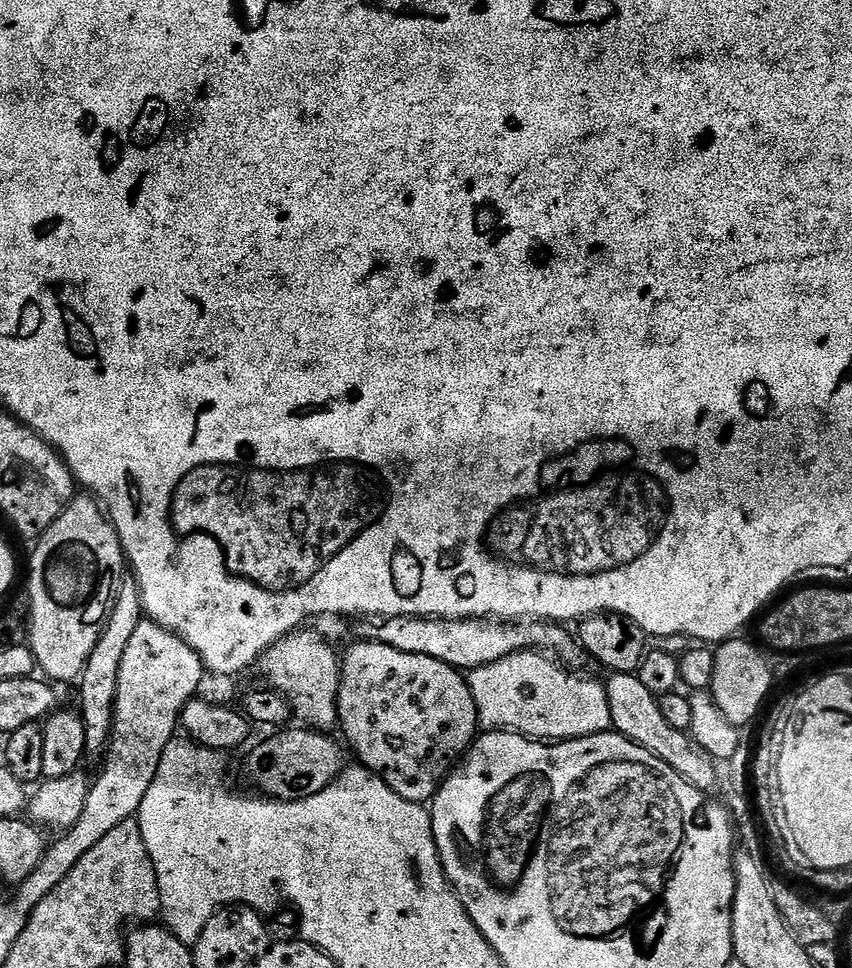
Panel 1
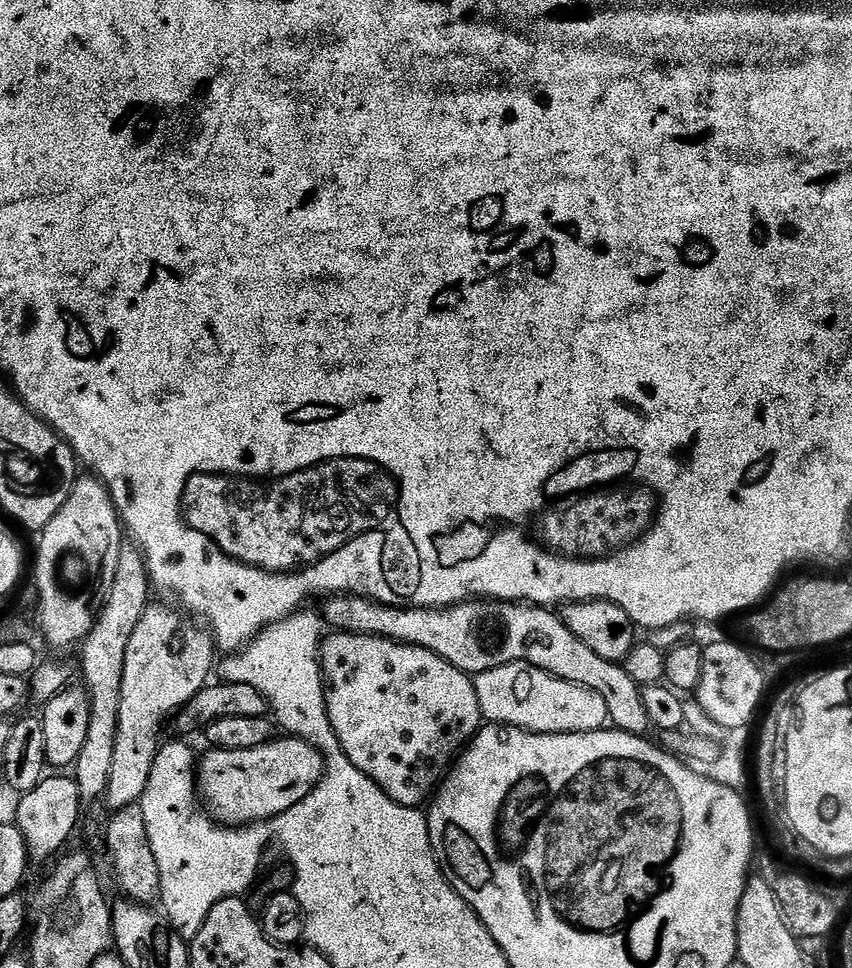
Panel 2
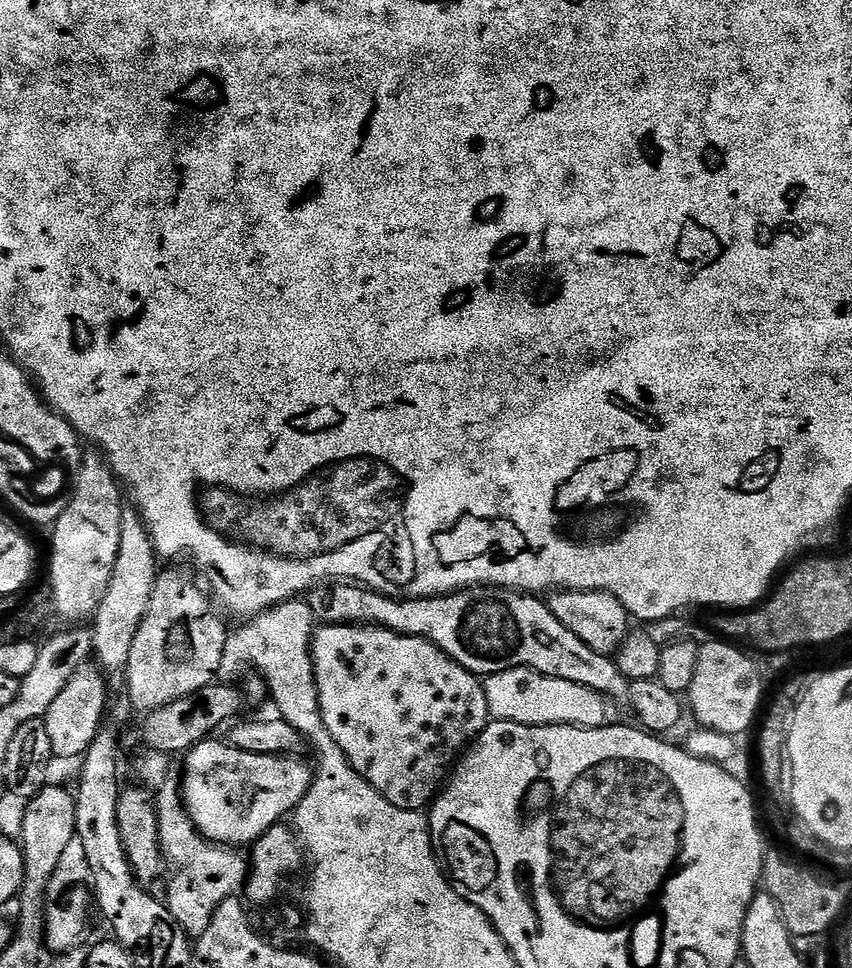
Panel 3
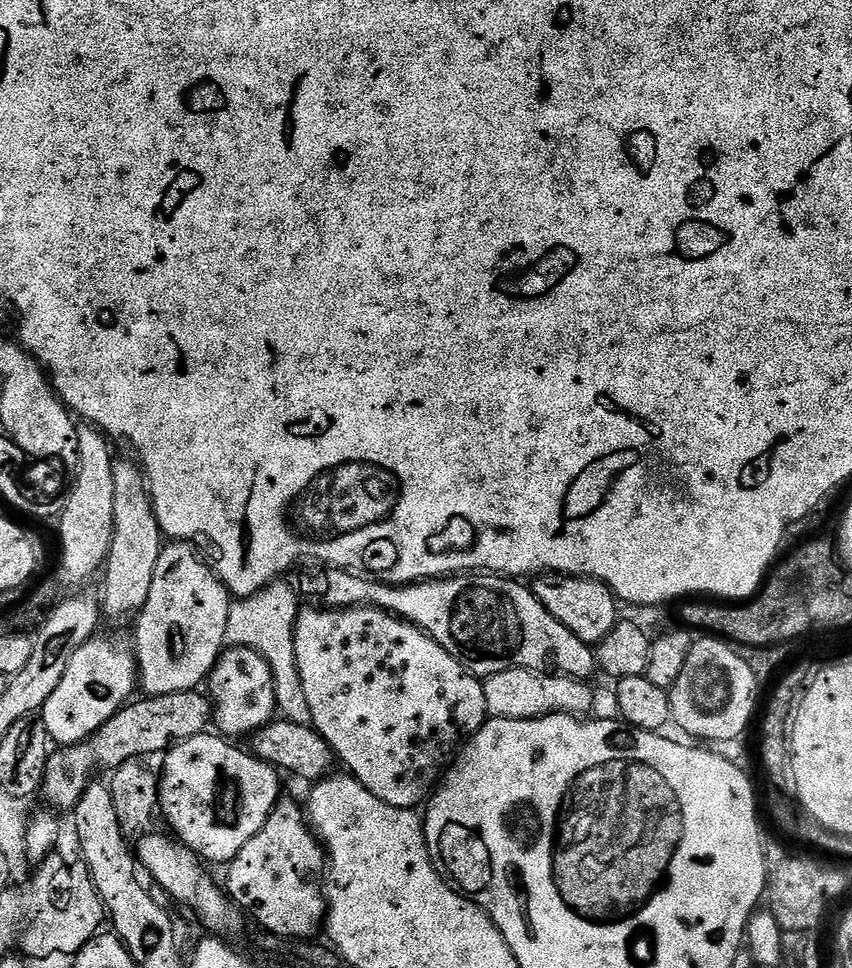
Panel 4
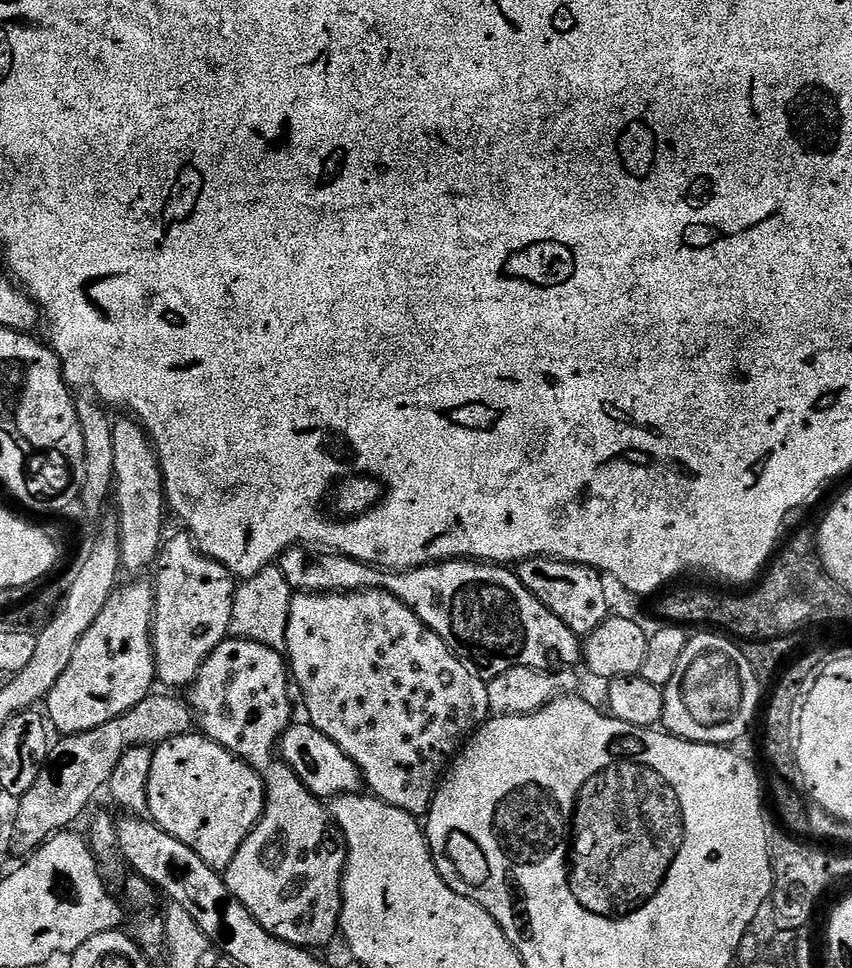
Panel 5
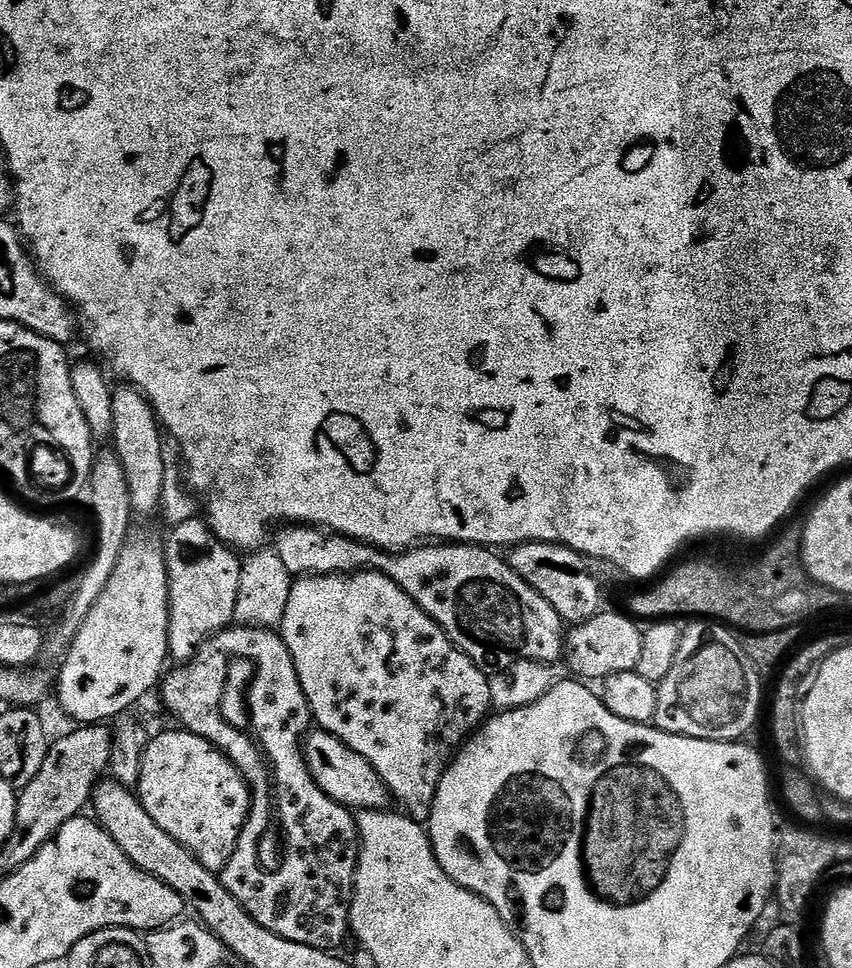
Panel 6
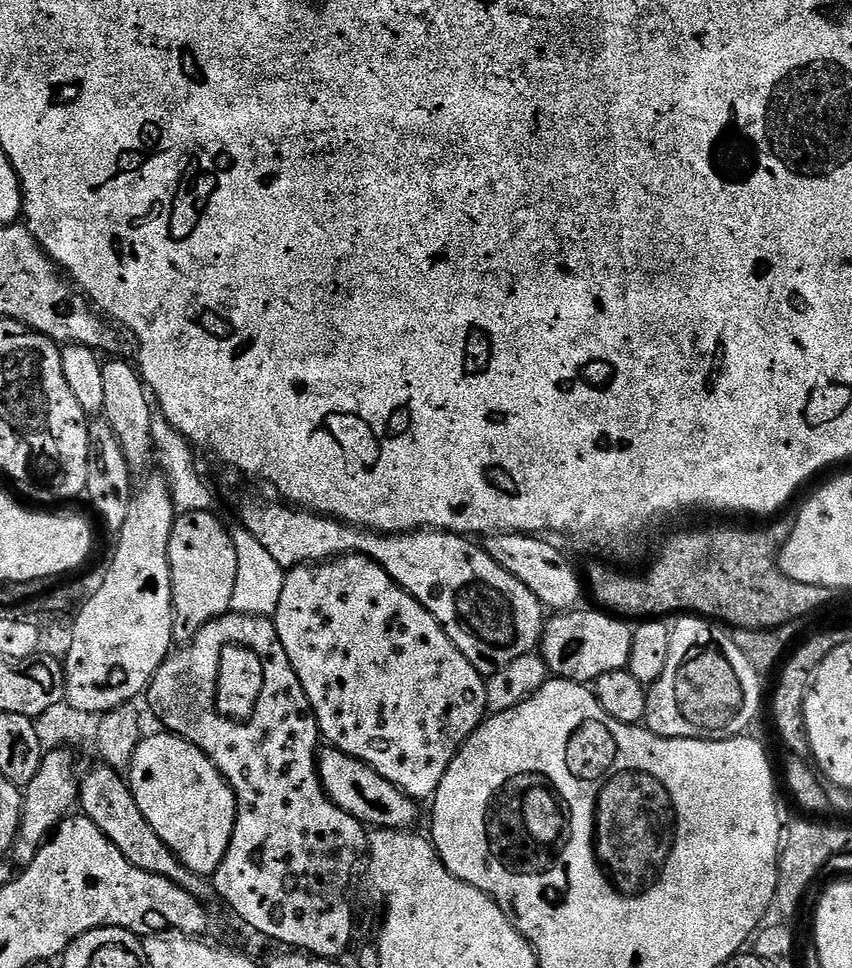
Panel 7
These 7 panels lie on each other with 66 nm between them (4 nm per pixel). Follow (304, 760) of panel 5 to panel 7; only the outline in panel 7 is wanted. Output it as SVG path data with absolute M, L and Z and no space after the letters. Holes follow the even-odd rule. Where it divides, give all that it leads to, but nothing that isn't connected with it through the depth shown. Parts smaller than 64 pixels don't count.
M324 746L318 753L318 767L324 793L361 824L373 829L401 830L411 829L415 825L412 823L416 820L417 801L411 800L405 792L398 790L398 786L386 782L386 778L382 778L382 774L378 774L366 762L346 754L340 748Z

